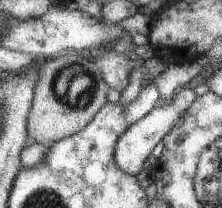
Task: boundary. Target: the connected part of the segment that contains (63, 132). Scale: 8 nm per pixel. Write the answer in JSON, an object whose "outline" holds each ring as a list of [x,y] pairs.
{"outline":[[[71,51],[62,57],[45,60],[43,66],[27,121],[30,142],[42,145],[56,143],[84,131],[107,104],[110,89],[100,67],[88,54]]]}

